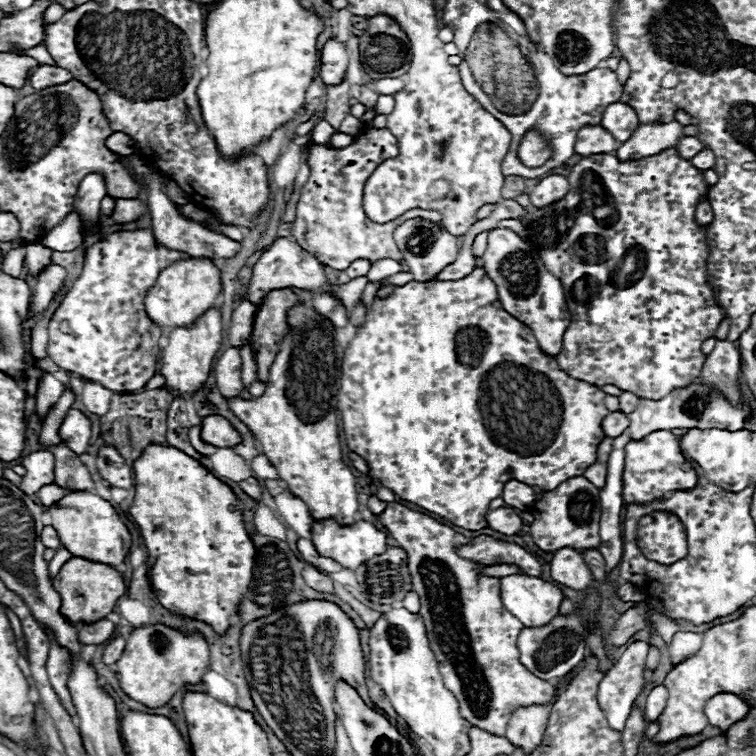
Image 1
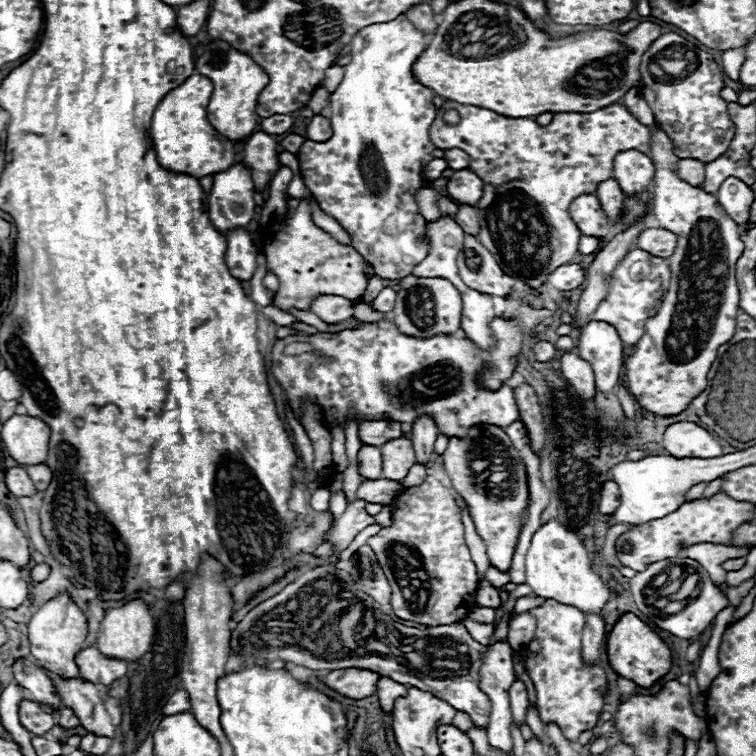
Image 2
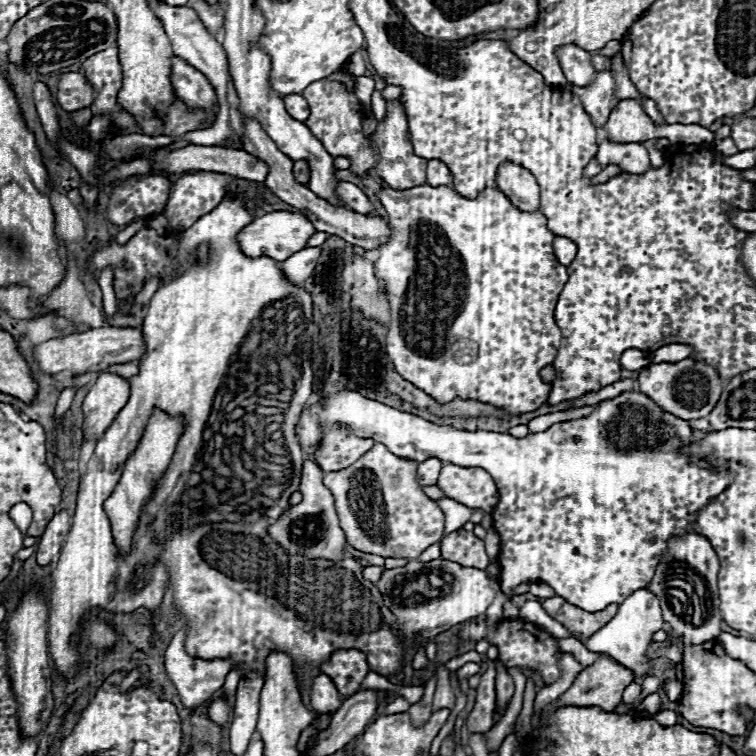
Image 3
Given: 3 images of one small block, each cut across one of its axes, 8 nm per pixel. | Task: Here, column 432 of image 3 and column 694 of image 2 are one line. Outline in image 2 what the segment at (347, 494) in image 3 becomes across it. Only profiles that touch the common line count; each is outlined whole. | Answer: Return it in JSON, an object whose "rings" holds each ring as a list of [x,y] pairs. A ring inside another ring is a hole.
{"rings":[[[722,492],[708,500],[684,502],[676,512],[670,512],[668,516],[664,516],[660,520],[650,520],[648,524],[640,524],[640,526],[634,526],[632,530],[624,532],[616,540],[616,556],[624,566],[628,566],[636,572],[642,572],[648,564],[652,564],[656,560],[676,556],[680,544],[692,546],[698,542],[712,542],[712,544],[728,546],[732,540],[732,532],[740,524],[752,520],[752,516],[754,516],[754,504],[728,500],[728,496],[724,496]]]}

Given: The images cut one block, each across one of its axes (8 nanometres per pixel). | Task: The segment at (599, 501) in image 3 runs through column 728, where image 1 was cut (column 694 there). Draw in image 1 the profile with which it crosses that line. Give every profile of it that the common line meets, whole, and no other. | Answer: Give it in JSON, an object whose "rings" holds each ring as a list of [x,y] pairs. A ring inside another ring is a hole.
{"rings":[[[656,430],[642,440],[630,440],[626,444],[624,464],[624,504],[644,504],[654,498],[664,498],[674,490],[694,488],[698,482],[690,462],[682,456],[678,436],[668,430]]]}

